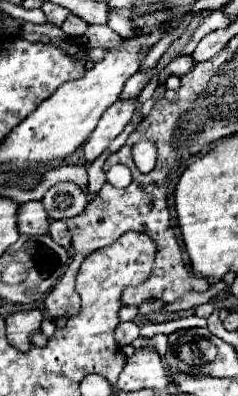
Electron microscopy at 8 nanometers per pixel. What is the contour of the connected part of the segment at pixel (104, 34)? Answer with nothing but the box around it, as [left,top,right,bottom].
[84,26,124,48]

